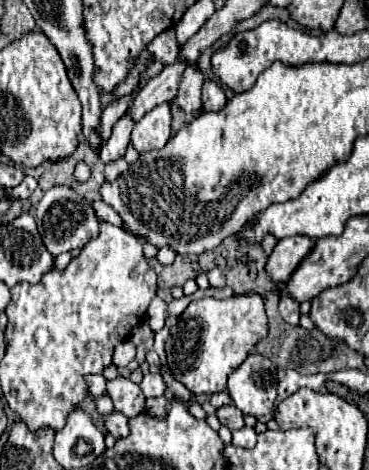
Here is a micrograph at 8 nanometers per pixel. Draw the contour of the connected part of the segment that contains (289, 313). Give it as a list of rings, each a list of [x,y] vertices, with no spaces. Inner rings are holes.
[[[291,295],[279,299],[279,313],[289,325],[299,325],[299,303]]]

